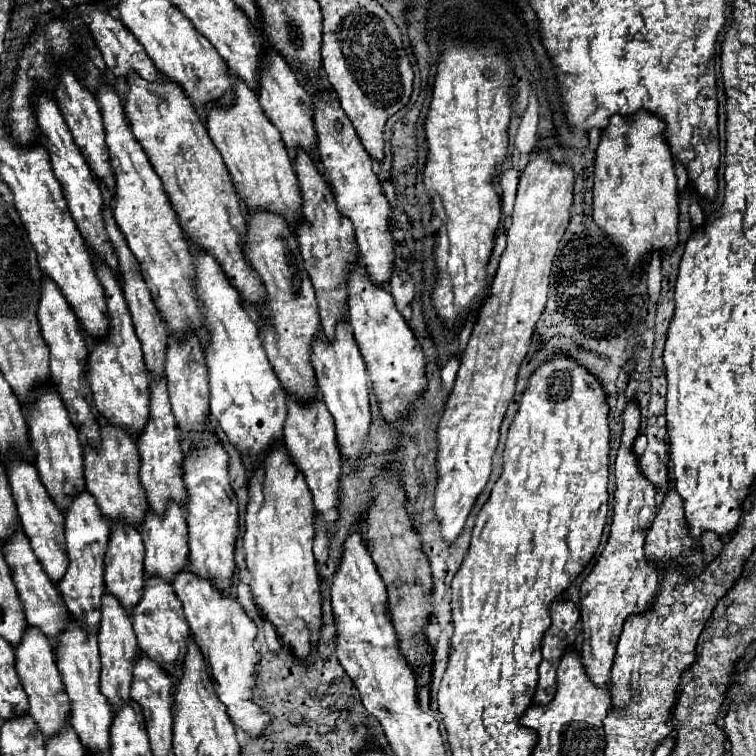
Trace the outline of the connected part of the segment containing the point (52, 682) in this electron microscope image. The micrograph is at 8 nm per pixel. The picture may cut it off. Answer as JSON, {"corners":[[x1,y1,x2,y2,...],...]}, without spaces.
{"corners":[[28,626,24,630,20,644,14,646,14,654,16,654,16,672,20,676,20,682,24,686,24,692,28,694,28,702,30,702,28,714,36,720,36,724,40,724,46,738,50,738,60,728,60,724,64,720,68,720,68,696,64,692,60,672,56,668,50,640,40,628]]}

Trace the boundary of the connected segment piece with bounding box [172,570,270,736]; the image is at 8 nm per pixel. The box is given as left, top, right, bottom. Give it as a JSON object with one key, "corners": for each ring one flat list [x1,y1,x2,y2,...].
{"corners":[[182,570,174,576,174,592,184,604,184,614,190,624,192,636,196,636,200,650,208,662,208,672,212,676,214,690,218,698,226,704,228,716,232,722,244,730,248,736,258,736,268,726,270,716,264,714,252,702,252,686,254,686,254,664,260,660,258,650,254,648,256,624,240,606,238,598,226,596,222,590,212,584,212,580,204,576,196,576,194,572]]}

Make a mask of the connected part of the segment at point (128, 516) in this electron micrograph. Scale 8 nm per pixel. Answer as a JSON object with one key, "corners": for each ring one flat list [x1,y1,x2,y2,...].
{"corners":[[98,416,100,424,100,442,98,446,84,446,84,480,86,490,92,492,100,512,108,518,124,518,128,524,140,524,140,512,144,512,146,496,140,488,140,480,136,476,136,468,140,468,140,458,136,456,136,444,132,444,132,436,120,428,110,424,104,416]]}

